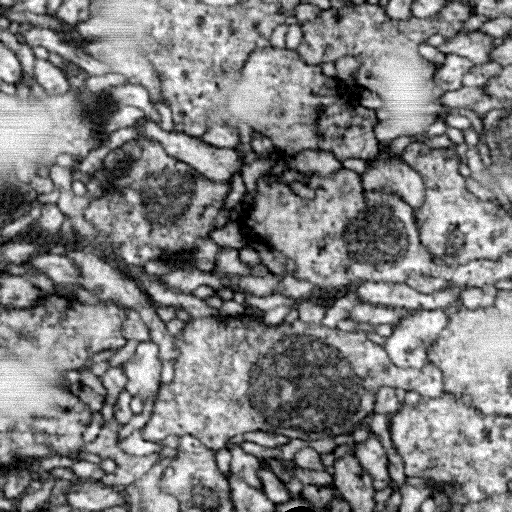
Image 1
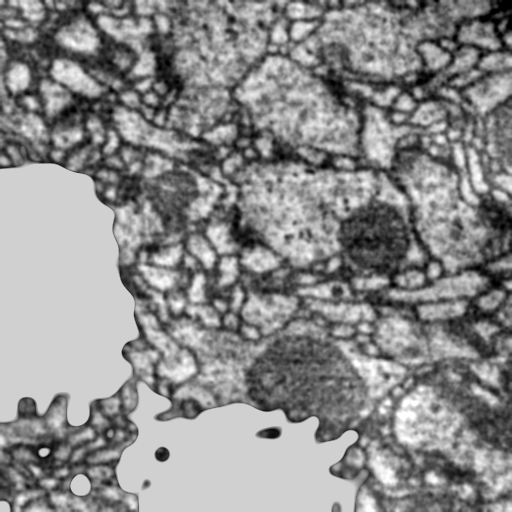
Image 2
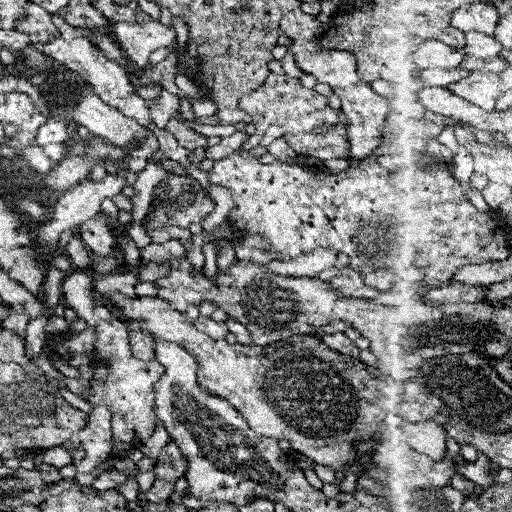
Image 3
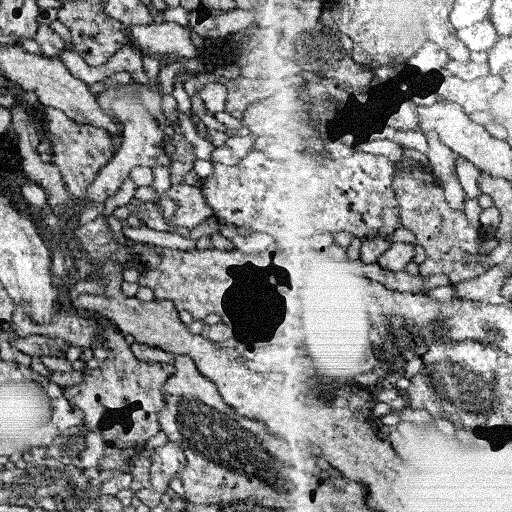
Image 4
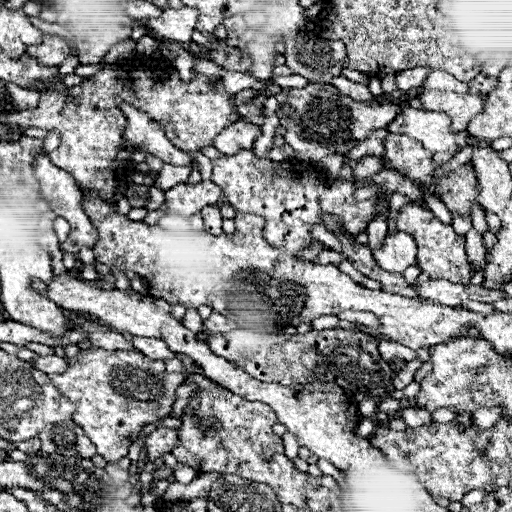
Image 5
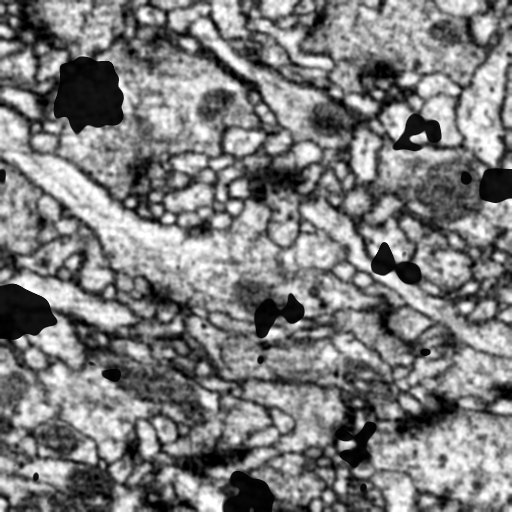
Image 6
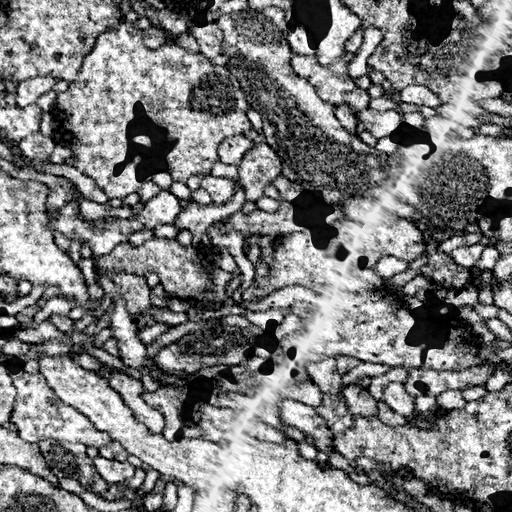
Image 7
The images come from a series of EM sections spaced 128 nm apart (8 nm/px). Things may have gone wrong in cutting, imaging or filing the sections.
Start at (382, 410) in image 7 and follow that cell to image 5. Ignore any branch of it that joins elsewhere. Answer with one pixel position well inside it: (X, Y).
(392, 407)

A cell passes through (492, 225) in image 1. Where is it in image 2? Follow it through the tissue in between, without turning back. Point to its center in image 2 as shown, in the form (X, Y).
(461, 237)

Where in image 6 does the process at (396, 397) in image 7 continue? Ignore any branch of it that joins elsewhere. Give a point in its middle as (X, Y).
(342, 361)

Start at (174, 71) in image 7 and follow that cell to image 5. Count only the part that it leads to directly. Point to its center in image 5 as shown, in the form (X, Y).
(90, 121)

